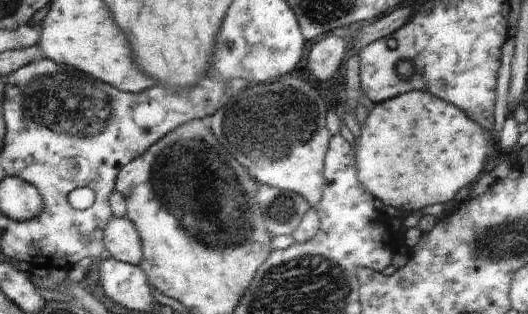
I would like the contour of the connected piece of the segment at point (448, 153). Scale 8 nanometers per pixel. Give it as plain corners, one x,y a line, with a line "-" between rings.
413,90
374,104
360,130
358,142
353,147
356,147
353,155
358,180
370,196
382,200
386,207
397,209
402,216
452,200
454,192
462,190
470,182
473,186
500,157
493,133
470,120
454,104
429,92

